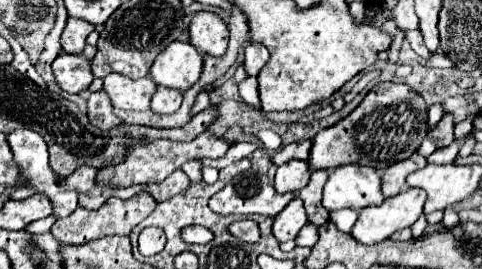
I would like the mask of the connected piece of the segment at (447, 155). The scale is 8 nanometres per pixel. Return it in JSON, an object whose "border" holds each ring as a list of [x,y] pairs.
{"border":[[[464,139],[454,140],[448,148],[439,149],[427,158],[429,164],[452,164]]]}

